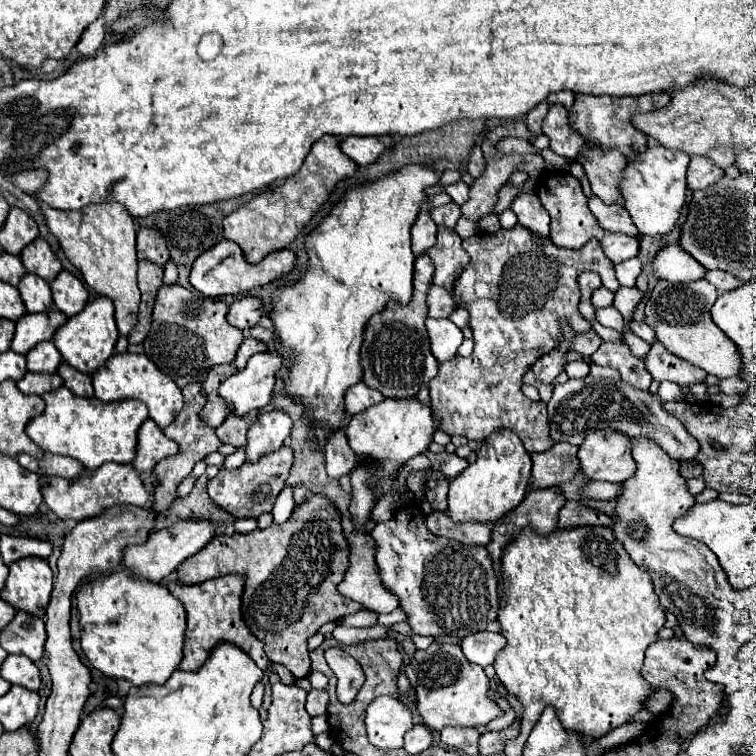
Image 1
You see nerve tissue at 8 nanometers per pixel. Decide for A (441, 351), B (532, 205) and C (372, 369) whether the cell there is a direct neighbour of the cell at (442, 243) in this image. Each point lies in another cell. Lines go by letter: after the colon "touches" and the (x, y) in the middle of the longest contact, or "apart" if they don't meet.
A: apart
B: apart
C: touches (432, 265)

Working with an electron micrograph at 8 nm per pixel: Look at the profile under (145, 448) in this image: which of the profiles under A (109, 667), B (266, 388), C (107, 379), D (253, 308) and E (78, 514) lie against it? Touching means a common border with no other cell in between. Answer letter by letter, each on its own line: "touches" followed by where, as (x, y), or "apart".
A: apart
B: apart
C: touches (155, 423)
D: apart
E: touches (137, 470)

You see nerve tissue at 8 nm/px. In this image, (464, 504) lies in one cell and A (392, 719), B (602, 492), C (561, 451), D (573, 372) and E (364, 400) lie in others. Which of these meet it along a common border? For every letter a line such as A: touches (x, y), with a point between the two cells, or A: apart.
A: apart
B: apart
C: touches (531, 470)
D: apart
E: apart

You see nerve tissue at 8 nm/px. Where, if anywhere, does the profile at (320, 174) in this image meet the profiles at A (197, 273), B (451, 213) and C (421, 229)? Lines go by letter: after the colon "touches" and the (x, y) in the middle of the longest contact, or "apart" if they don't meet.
A: touches (245, 255)
B: apart
C: apart

